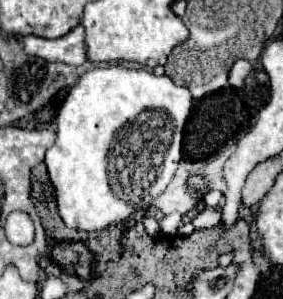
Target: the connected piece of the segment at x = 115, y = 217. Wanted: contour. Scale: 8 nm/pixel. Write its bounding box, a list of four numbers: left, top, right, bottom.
[44,65,194,233]

